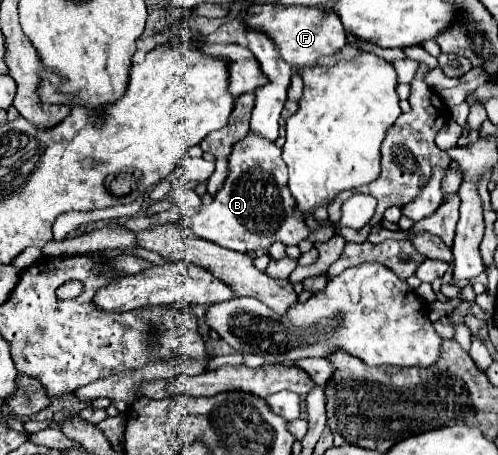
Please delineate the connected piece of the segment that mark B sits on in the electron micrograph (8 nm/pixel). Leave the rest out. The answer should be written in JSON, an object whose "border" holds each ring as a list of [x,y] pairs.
{"border":[[[248,132],[240,142],[236,142],[236,146],[232,148],[230,160],[228,160],[228,178],[224,180],[222,188],[216,192],[214,200],[210,204],[202,204],[198,208],[190,208],[184,212],[180,224],[190,228],[198,238],[202,240],[210,240],[218,246],[236,250],[236,252],[254,252],[258,248],[270,248],[274,242],[282,242],[284,246],[296,246],[302,240],[308,238],[308,228],[304,224],[302,214],[298,214],[294,210],[294,198],[286,188],[286,164],[282,162],[282,150],[262,138],[260,134]]]}

